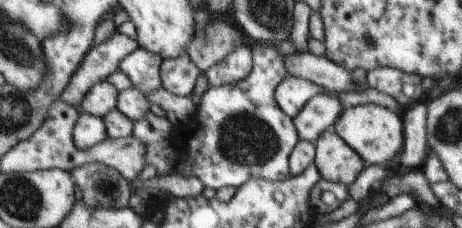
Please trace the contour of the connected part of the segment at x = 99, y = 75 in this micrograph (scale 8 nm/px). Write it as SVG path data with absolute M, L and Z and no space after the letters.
M117 31L107 42L88 52L61 98L74 107L82 106L92 88L97 83L105 82L113 72L120 70L121 61L139 48L138 40Z

